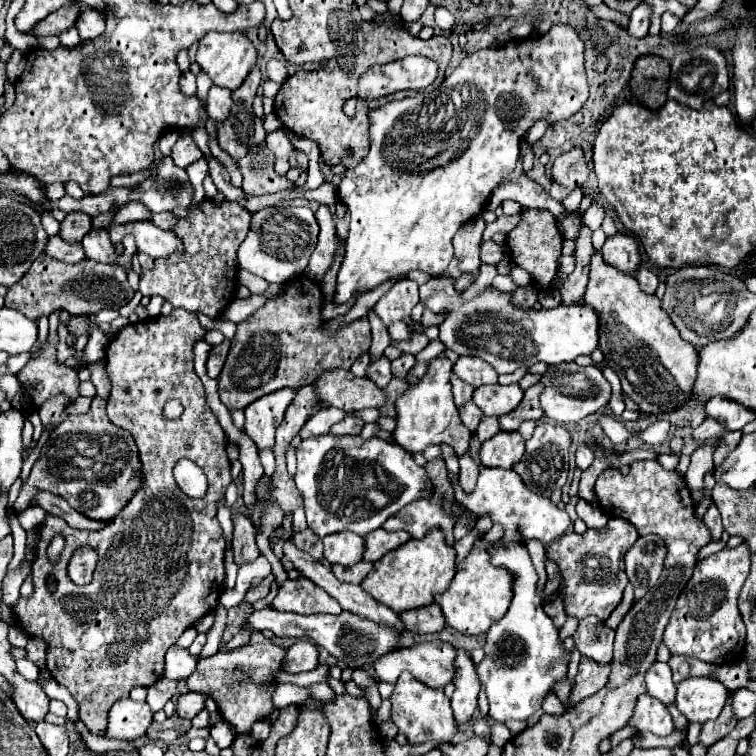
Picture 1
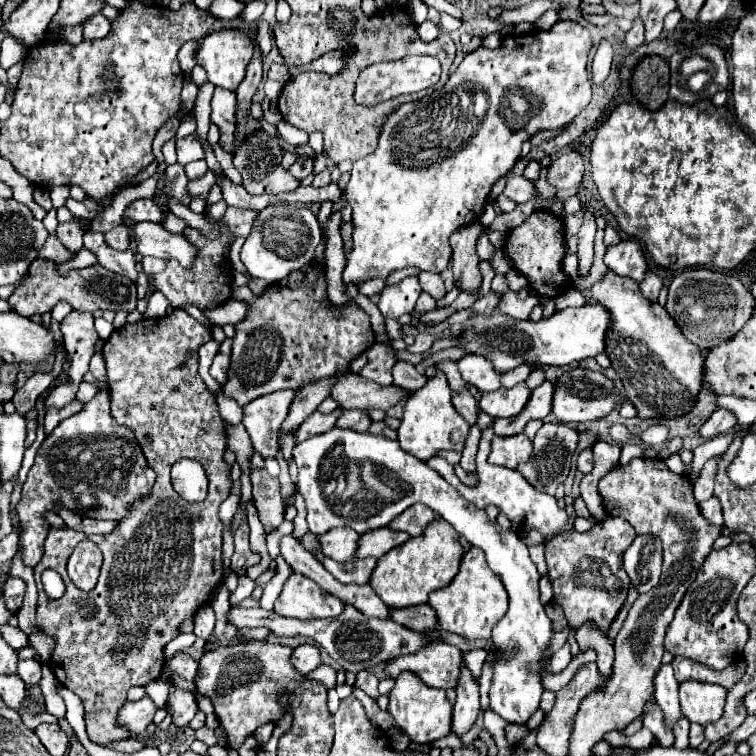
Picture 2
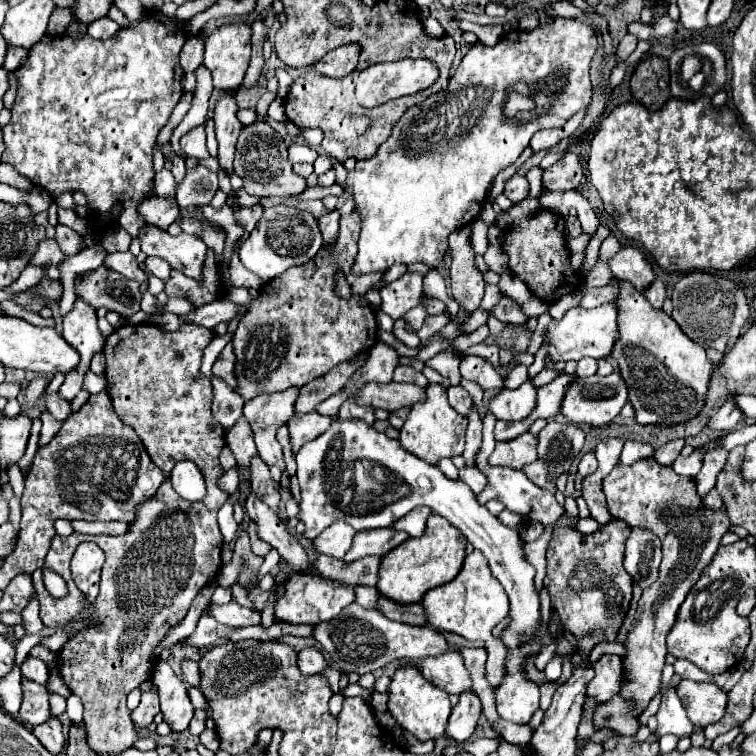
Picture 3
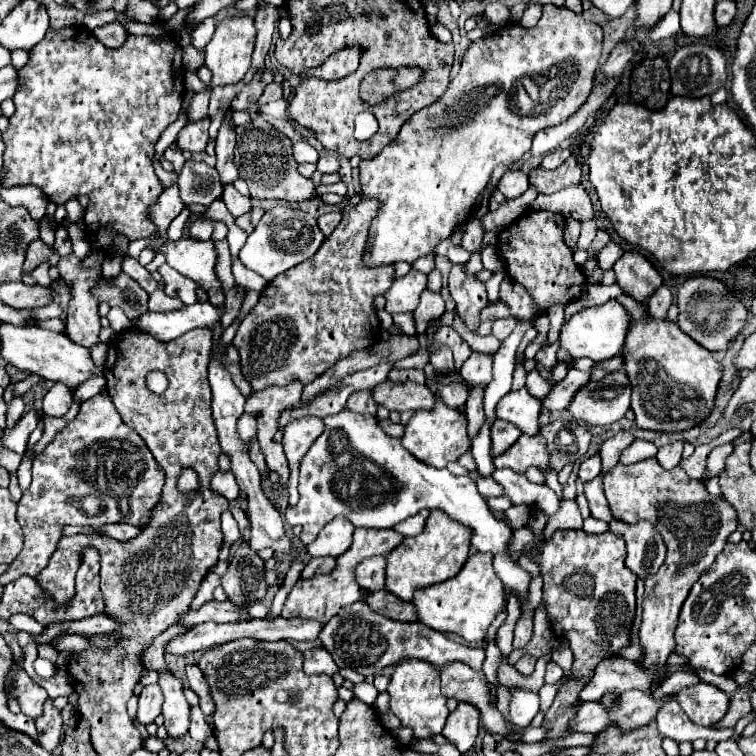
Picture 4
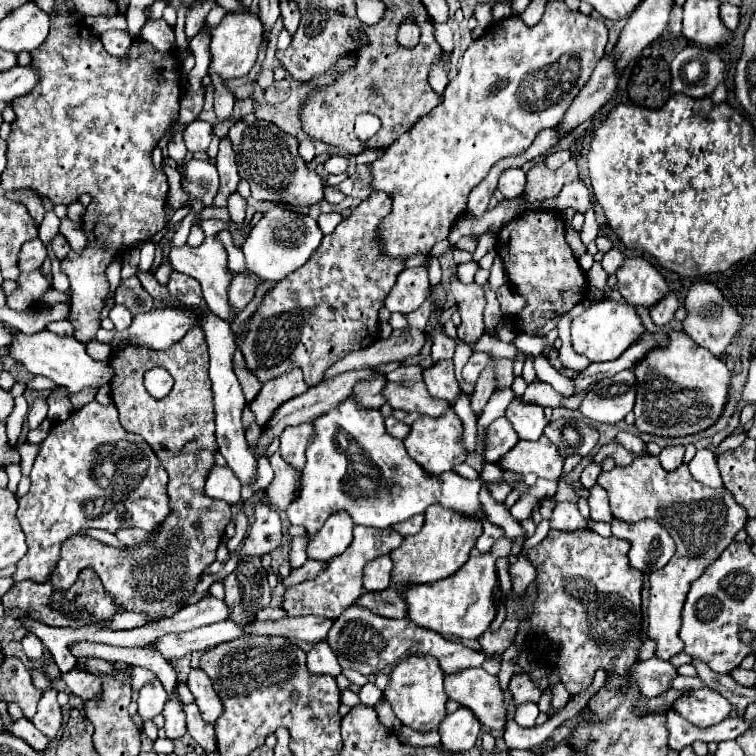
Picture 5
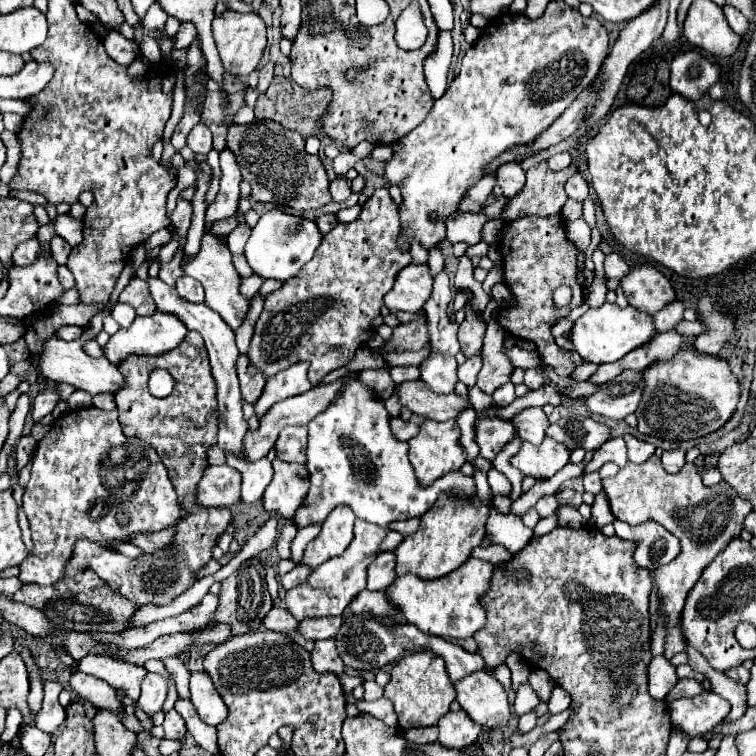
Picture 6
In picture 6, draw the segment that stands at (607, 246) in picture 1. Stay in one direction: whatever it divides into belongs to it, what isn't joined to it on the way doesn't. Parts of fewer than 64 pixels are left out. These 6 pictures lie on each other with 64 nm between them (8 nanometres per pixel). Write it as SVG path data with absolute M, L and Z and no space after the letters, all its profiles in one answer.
M640 264L632 266L630 272L620 280L630 306L652 314L674 300L674 290L670 282L654 266Z

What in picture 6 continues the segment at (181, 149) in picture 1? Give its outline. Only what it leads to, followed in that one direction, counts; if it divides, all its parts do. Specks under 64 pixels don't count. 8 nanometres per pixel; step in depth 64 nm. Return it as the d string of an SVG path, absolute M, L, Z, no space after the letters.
M196 124L190 134L188 134L188 140L186 140L188 148L192 152L200 152L200 154L208 154L212 150L212 134L208 130L206 124Z

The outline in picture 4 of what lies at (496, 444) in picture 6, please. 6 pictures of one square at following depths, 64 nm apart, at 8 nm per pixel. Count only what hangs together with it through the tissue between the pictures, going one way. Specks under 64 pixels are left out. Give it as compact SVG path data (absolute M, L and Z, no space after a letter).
M496 420L492 426L492 456L498 456L500 452L504 452L506 448L510 448L520 436L520 428L516 428L514 424L508 424L504 420Z

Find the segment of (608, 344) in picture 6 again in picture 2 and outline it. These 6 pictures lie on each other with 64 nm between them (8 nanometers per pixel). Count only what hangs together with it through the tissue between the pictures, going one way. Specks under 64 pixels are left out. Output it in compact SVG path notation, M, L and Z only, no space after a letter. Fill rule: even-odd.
M584 304L584 306L580 306L580 308L564 308L564 310L558 310L558 312L554 312L554 314L548 316L548 318L542 316L538 322L534 322L534 320L530 320L530 318L528 318L528 322L518 322L518 320L508 318L506 314L502 314L502 312L500 312L500 306L496 306L496 308L492 310L492 314L482 314L482 312L472 310L472 312L470 312L470 318L468 318L462 326L464 326L464 334L460 334L460 336L456 338L456 342L458 342L456 348L464 350L464 352L472 352L472 354L480 354L480 356L488 358L488 360L492 362L494 370L500 372L500 374L504 374L504 372L510 372L510 370L518 368L520 364L536 364L536 362L542 362L542 364L552 364L552 366L568 366L568 364L572 364L572 362L576 362L576 360L594 358L596 354L604 352L604 334L606 334L606 328L610 326L610 314L608 314L600 304ZM480 332L510 332L510 340L506 338L506 344L508 344L506 352L496 350L490 342L488 342L488 344L480 344L480 342L482 342L480 336L478 336Z

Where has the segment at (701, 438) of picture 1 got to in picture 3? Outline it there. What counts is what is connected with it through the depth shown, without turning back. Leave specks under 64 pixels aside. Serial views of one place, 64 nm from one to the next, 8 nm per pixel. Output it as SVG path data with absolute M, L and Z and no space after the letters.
M726 400L724 406L714 414L714 418L708 422L708 428L712 430L720 430L720 432L730 432L734 430L734 426L742 420L742 414L740 410L730 402Z

